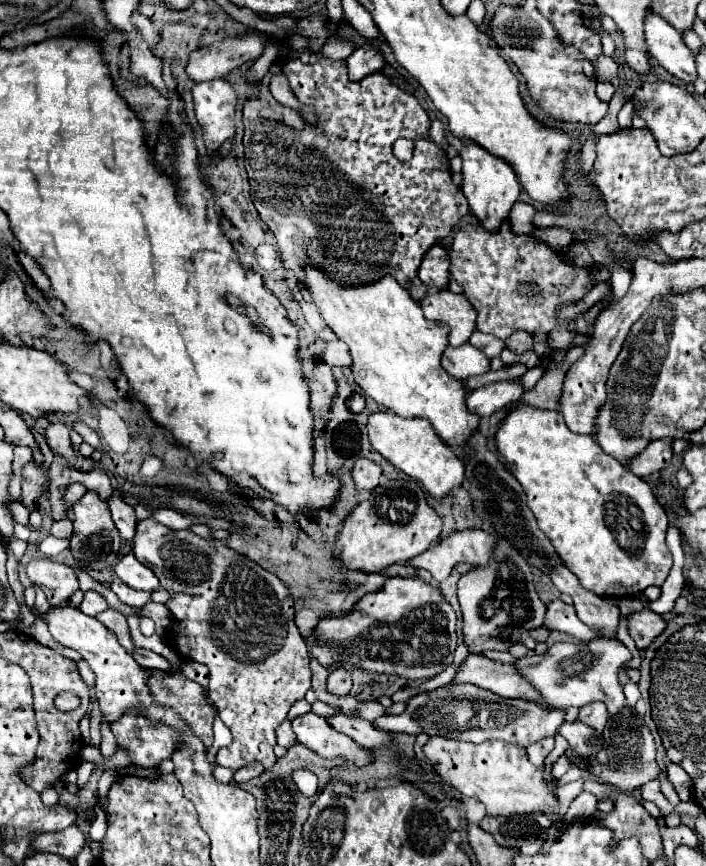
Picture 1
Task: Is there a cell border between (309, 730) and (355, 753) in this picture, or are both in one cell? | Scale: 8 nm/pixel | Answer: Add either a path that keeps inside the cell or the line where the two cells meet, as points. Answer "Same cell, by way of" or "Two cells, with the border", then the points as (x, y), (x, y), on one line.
Same cell, by way of (314, 731)

